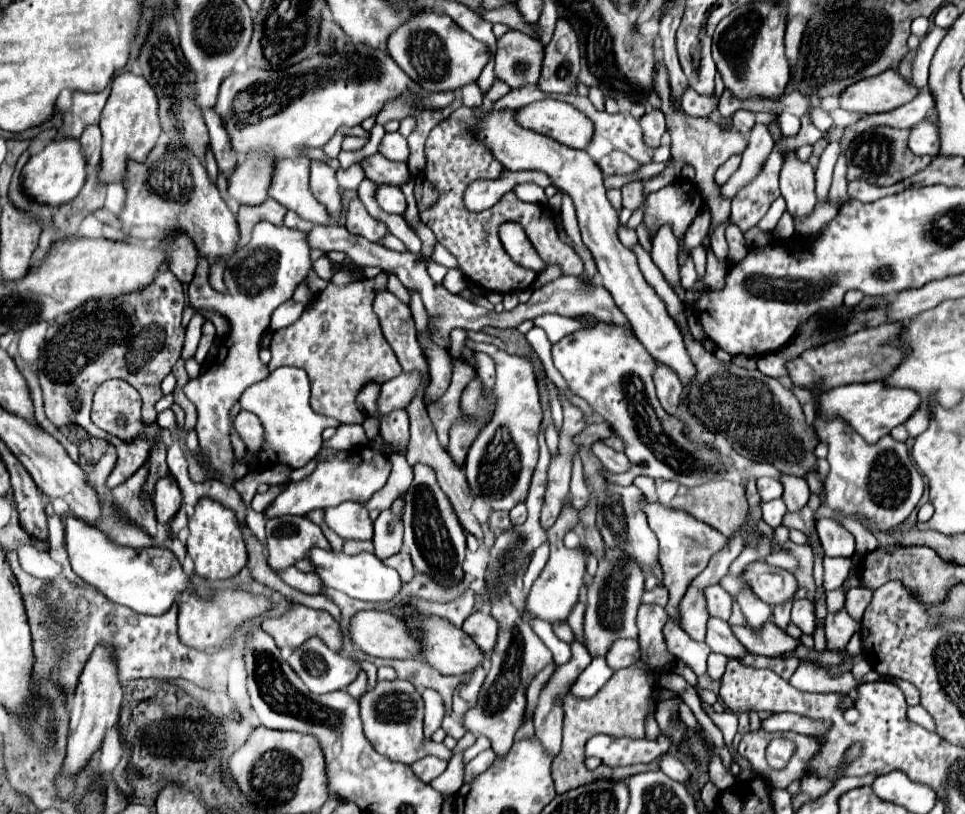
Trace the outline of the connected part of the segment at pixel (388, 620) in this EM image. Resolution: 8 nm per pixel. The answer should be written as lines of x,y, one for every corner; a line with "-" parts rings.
359,611
351,617
349,623
349,637
357,649
371,657
385,657
385,659
419,659
421,647
419,639
409,635
407,625
403,619
387,613
387,611

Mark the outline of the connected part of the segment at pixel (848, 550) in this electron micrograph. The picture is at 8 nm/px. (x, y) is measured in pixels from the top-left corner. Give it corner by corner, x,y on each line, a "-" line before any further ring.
833,519
817,521
817,533
827,557
851,557
855,553
853,535

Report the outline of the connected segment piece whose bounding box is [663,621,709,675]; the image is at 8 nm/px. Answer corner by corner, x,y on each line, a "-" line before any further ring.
667,623
665,625
665,641
669,651
673,653
673,657
685,661
697,675
707,671
707,655
709,655
709,647
705,643
697,643
691,637
687,637
687,633
675,625
675,623

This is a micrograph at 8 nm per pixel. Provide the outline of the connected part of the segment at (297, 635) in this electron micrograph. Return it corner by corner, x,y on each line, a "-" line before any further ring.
293,605
285,615
265,619
263,629
275,639
277,647
299,647
311,637
319,637
329,649
341,651
341,633
337,621
327,611
305,605

